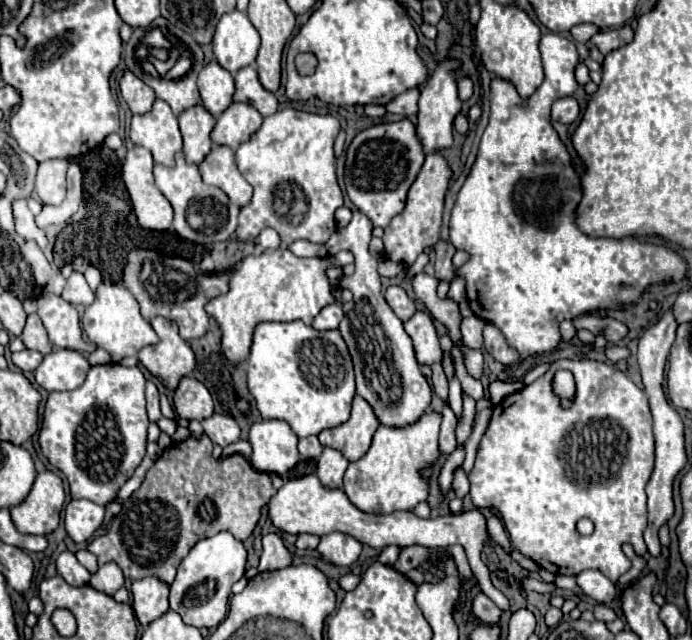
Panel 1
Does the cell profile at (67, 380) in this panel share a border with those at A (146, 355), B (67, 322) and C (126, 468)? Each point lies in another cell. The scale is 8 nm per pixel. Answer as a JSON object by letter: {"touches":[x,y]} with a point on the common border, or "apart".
{"A":"apart","B":{"touches":[67,348]},"C":{"touches":[73,388]}}

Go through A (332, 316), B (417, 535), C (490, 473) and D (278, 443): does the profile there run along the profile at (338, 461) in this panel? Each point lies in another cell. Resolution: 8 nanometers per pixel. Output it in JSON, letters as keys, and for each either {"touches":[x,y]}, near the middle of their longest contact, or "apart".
{"A":"apart","B":{"touches":[324,485]},"C":"apart","D":"apart"}

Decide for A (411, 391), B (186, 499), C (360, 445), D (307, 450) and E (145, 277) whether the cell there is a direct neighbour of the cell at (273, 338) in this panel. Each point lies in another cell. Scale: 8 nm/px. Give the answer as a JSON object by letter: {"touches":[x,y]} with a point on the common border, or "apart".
{"A":{"touches":[351,358]},"B":"apart","C":{"touches":[341,422]},"D":{"touches":[309,436]},"E":"apart"}

